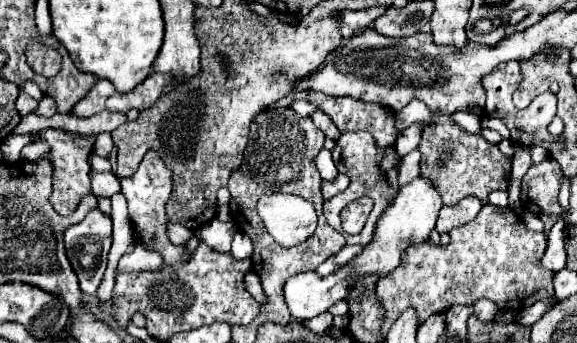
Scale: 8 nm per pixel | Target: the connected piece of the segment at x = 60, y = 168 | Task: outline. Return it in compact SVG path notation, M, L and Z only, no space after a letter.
M46 128L38 134L34 134L32 138L34 142L38 140L46 140L48 146L50 146L50 154L44 156L50 164L52 164L52 196L50 196L50 202L52 206L56 208L58 214L62 216L70 216L76 206L80 204L80 200L88 194L92 194L92 188L90 188L90 164L88 164L88 158L94 150L94 142L96 142L96 136L94 134L88 134L88 136L76 136L76 134L70 134L66 130L54 130L54 128Z

